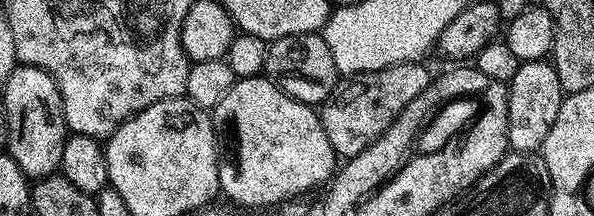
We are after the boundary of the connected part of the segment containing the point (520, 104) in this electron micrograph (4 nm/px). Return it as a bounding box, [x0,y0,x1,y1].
[507,61,563,154]

